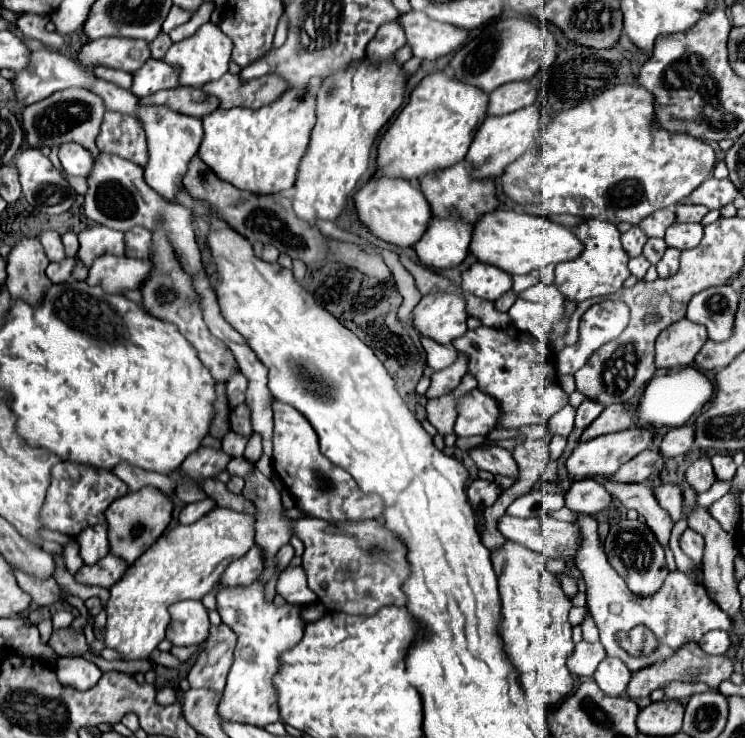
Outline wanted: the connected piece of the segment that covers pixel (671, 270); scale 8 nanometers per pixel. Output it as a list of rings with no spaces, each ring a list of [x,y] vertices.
[[[667,248],[667,252],[663,254],[661,262],[657,264],[657,272],[661,278],[669,278],[673,274],[677,274],[679,270],[679,250],[673,250],[673,248]]]

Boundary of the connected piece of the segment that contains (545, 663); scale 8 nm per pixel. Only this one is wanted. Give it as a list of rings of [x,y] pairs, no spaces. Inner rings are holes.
[[[507,542],[501,550],[491,552],[493,568],[499,578],[499,594],[503,602],[503,622],[501,622],[501,636],[505,642],[509,642],[509,652],[515,652],[515,666],[525,674],[523,686],[529,688],[531,680],[537,684],[537,688],[551,688],[551,704],[559,706],[569,694],[573,692],[575,680],[567,668],[567,660],[573,654],[573,640],[571,640],[571,624],[567,620],[567,614],[571,610],[571,600],[563,594],[559,588],[555,576],[545,568],[545,558],[521,544]]]

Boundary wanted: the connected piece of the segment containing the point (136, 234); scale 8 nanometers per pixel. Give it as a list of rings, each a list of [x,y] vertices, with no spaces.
[[[135,226],[125,232],[125,254],[133,258],[149,258],[149,230]]]

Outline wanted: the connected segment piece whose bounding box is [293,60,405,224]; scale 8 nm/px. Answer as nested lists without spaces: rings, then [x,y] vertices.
[[[361,60],[349,70],[325,78],[317,92],[317,124],[295,180],[293,212],[299,220],[315,224],[315,220],[333,222],[341,216],[349,194],[369,168],[371,148],[379,130],[403,104],[403,94],[405,76],[393,60],[381,70],[373,70],[369,62]]]

